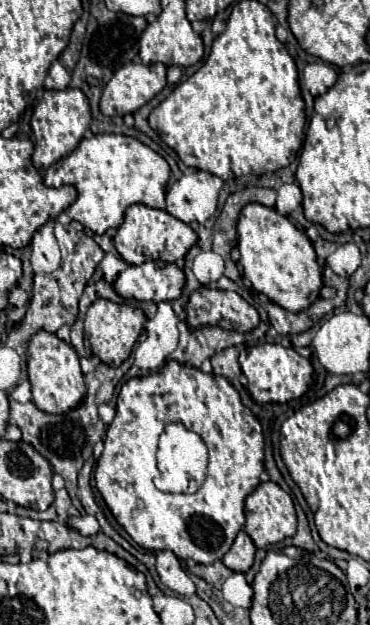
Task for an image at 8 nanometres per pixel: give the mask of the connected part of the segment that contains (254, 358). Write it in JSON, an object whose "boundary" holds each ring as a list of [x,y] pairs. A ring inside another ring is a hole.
{"boundary":[[[277,343],[255,345],[241,351],[239,363],[249,381],[247,389],[255,403],[287,403],[291,399],[297,399],[307,391],[313,377],[313,367],[309,359],[301,357],[293,347],[285,348]]]}

